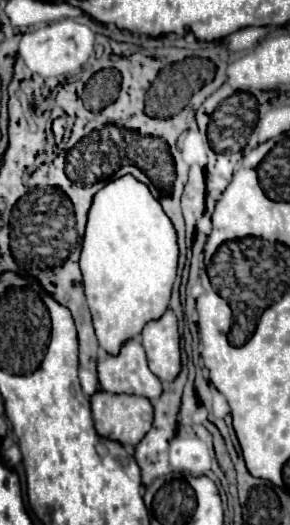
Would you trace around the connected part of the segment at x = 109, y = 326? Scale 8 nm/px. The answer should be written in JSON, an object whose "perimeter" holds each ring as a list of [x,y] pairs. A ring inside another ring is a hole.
{"perimeter":[[[123,176],[123,178],[115,178],[111,182],[107,182],[107,186],[103,190],[99,190],[93,198],[93,206],[89,210],[89,220],[87,220],[87,230],[83,236],[83,244],[81,244],[81,272],[83,272],[83,286],[85,286],[85,296],[89,302],[89,310],[93,314],[93,326],[95,326],[95,334],[99,340],[99,346],[107,352],[107,354],[119,354],[121,346],[131,340],[131,338],[139,338],[141,330],[147,322],[151,320],[159,320],[163,316],[163,312],[169,308],[169,296],[171,296],[171,288],[173,288],[173,280],[175,280],[175,272],[177,272],[177,256],[179,256],[179,248],[177,248],[177,236],[175,236],[175,228],[169,220],[169,216],[163,212],[159,200],[149,192],[149,188],[141,182],[137,182],[133,176]]]}

